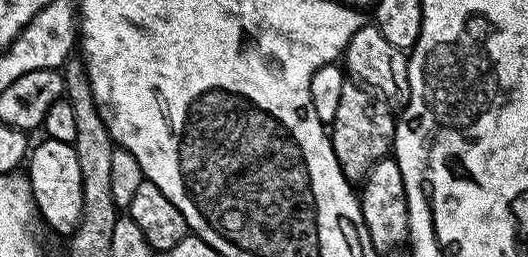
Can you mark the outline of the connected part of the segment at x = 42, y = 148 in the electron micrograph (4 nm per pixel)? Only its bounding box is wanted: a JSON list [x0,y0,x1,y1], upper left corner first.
[27,139,83,238]

